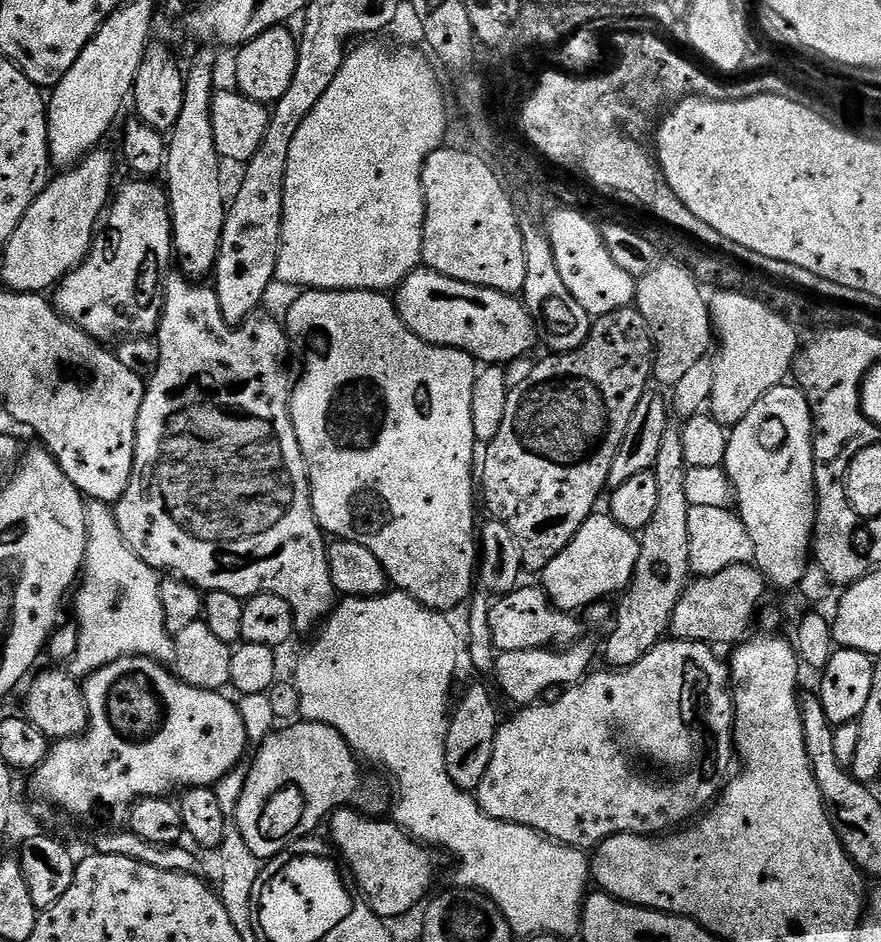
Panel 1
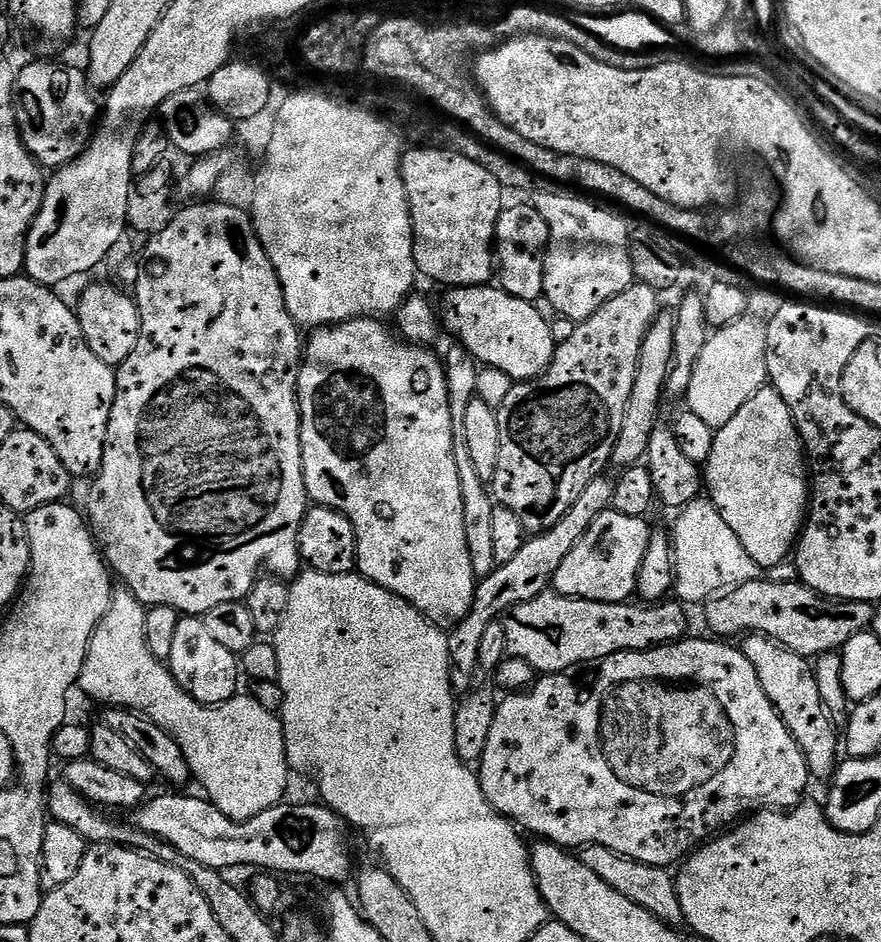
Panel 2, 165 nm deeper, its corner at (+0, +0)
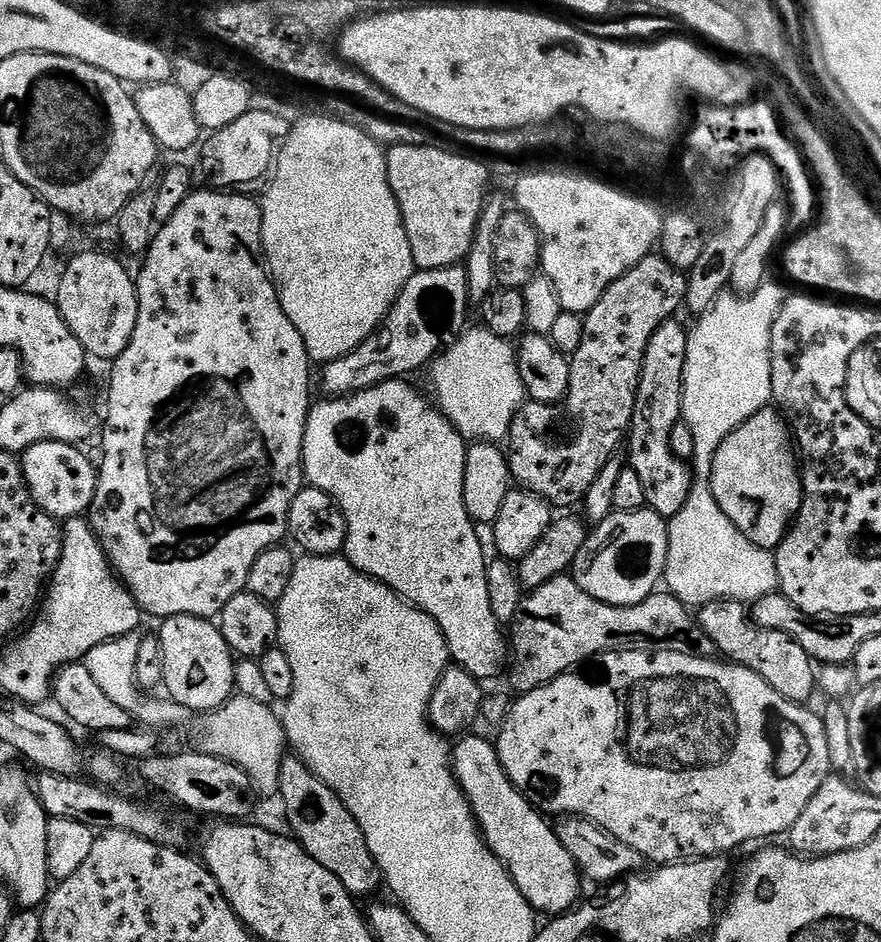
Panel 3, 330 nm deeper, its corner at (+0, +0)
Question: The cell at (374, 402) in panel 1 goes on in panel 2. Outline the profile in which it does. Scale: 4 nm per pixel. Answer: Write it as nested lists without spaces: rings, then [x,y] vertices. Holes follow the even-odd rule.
[[[365,318],[347,320],[345,324],[329,324],[327,328],[315,329],[309,335],[312,337],[309,340],[307,337],[303,345],[296,393],[300,403],[300,445],[306,490],[313,505],[333,508],[335,512],[350,518],[350,526],[354,526],[356,535],[356,572],[359,575],[414,606],[414,610],[422,613],[437,628],[451,630],[466,618],[466,614],[470,614],[478,578],[474,574],[474,566],[470,566],[470,550],[466,550],[466,530],[470,524],[464,521],[464,488],[460,485],[462,473],[455,465],[452,449],[447,374],[439,355],[436,357],[427,347],[401,342],[389,325],[388,329],[380,323],[384,322],[376,318]]]

